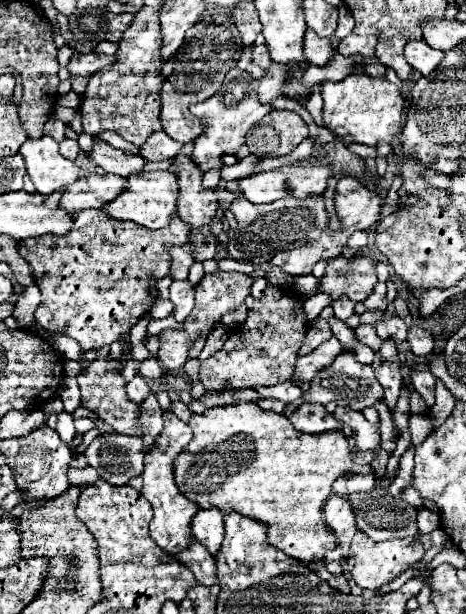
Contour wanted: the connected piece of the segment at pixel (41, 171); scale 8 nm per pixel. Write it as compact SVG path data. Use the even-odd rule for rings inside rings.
M49 136L27 140L19 152L25 158L27 174L33 180L35 190L43 196L49 196L79 178L77 164L63 158L59 154L59 144Z

